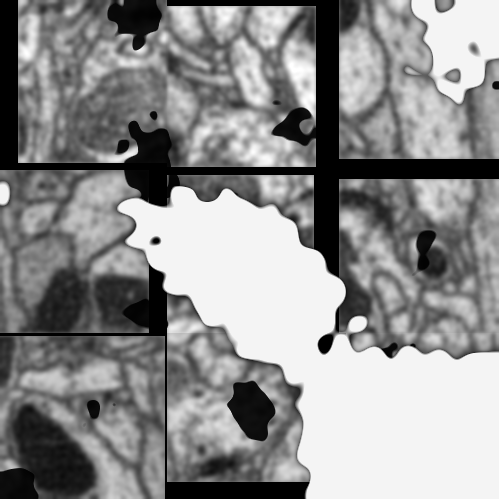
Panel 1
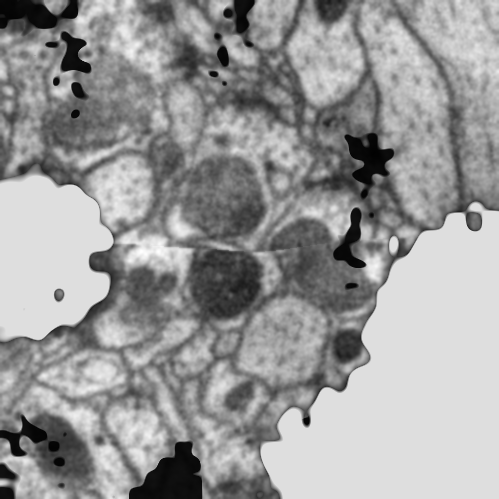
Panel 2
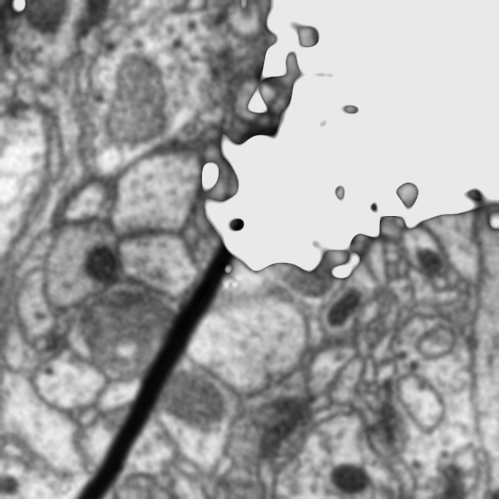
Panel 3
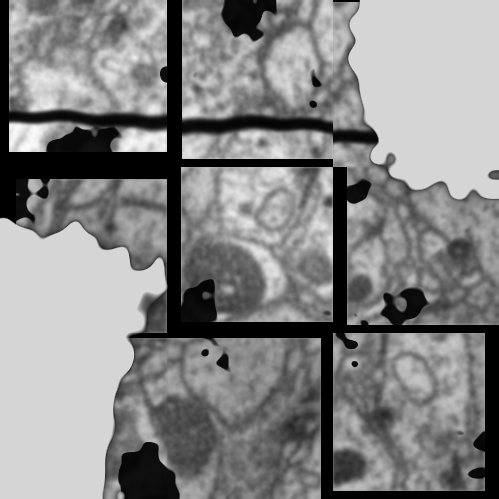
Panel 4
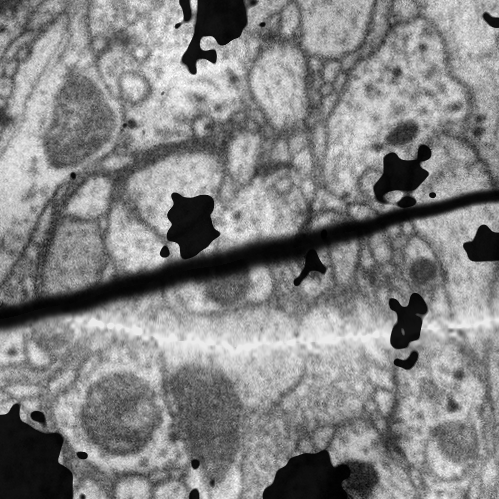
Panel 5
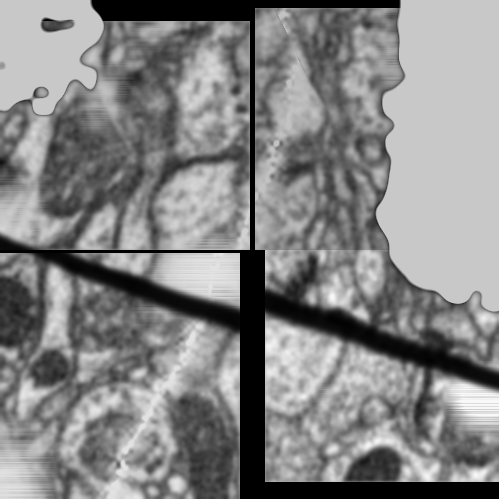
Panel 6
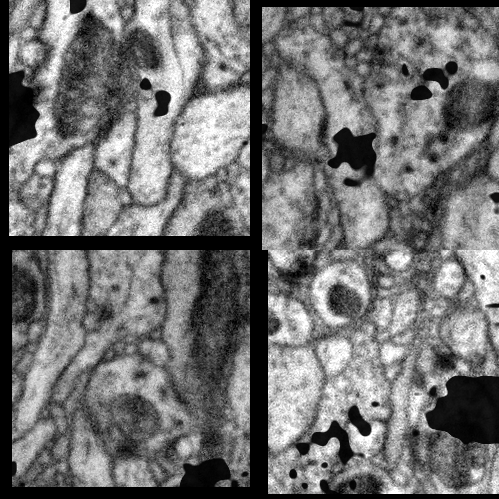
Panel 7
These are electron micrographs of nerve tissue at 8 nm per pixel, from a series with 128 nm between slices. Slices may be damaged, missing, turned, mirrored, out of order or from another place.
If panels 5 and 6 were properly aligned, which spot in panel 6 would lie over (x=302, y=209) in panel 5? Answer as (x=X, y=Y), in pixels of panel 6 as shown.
(x=318, y=203)

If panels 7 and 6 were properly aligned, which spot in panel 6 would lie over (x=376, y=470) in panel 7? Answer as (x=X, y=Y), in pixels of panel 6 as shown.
(x=390, y=450)

